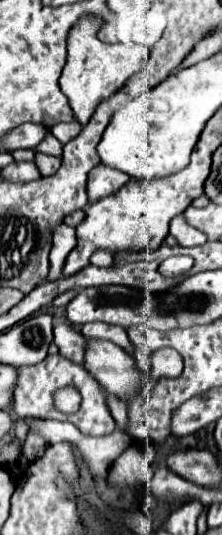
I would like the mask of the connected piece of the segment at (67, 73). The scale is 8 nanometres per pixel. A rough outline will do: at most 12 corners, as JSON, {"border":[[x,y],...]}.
{"border":[[100,19],[68,33],[60,89],[82,125],[144,67],[150,49],[98,39]]}

